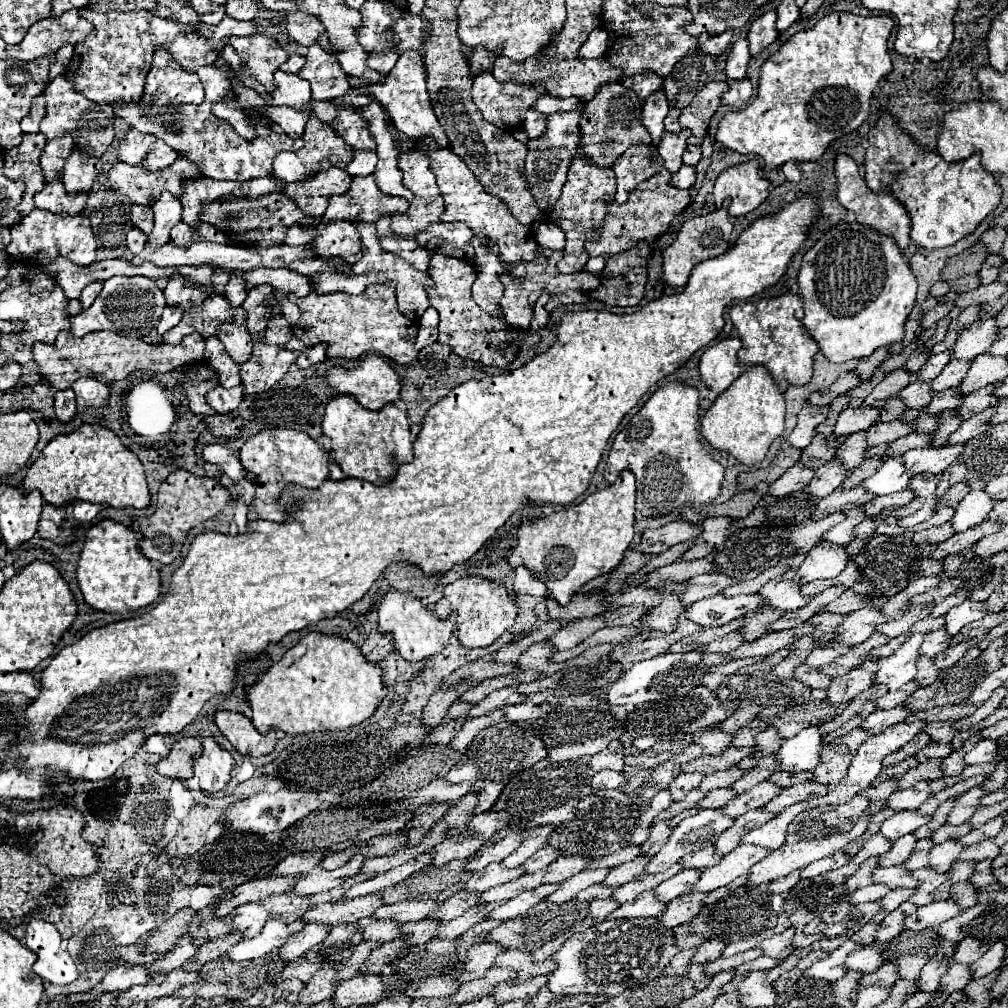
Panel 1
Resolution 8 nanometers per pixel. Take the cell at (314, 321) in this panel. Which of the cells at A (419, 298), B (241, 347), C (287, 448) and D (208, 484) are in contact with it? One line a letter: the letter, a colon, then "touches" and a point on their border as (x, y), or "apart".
A: touches (397, 301)
B: apart
C: apart
D: apart

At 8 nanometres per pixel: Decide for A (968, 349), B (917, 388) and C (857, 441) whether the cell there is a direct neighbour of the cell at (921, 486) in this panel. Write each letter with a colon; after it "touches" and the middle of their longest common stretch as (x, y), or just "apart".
A: apart
B: apart
C: apart

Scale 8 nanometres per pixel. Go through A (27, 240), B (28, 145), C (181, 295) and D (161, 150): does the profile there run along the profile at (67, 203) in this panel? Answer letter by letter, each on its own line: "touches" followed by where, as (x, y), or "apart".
A: touches (57, 213)
B: touches (38, 191)
C: apart
D: apart

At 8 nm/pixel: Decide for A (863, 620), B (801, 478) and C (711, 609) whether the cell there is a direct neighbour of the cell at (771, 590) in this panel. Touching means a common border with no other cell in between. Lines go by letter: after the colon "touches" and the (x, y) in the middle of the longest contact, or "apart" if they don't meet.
A: apart
B: apart
C: touches (759, 598)

